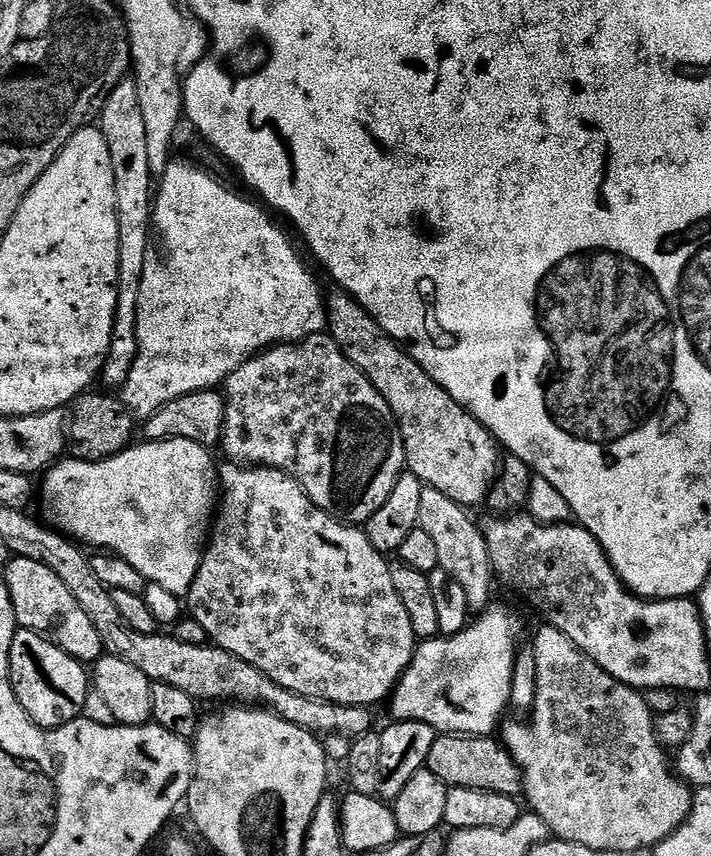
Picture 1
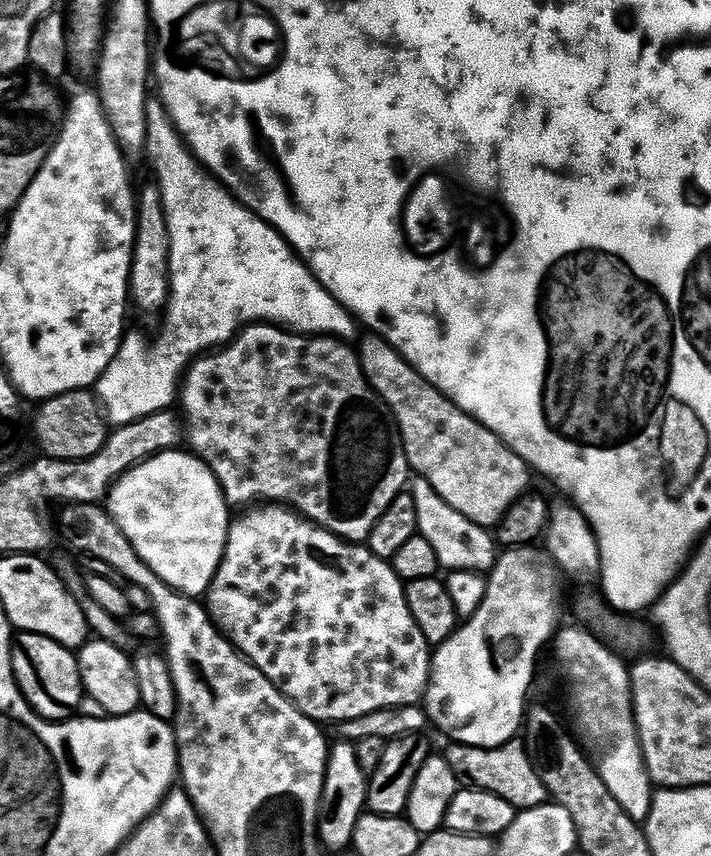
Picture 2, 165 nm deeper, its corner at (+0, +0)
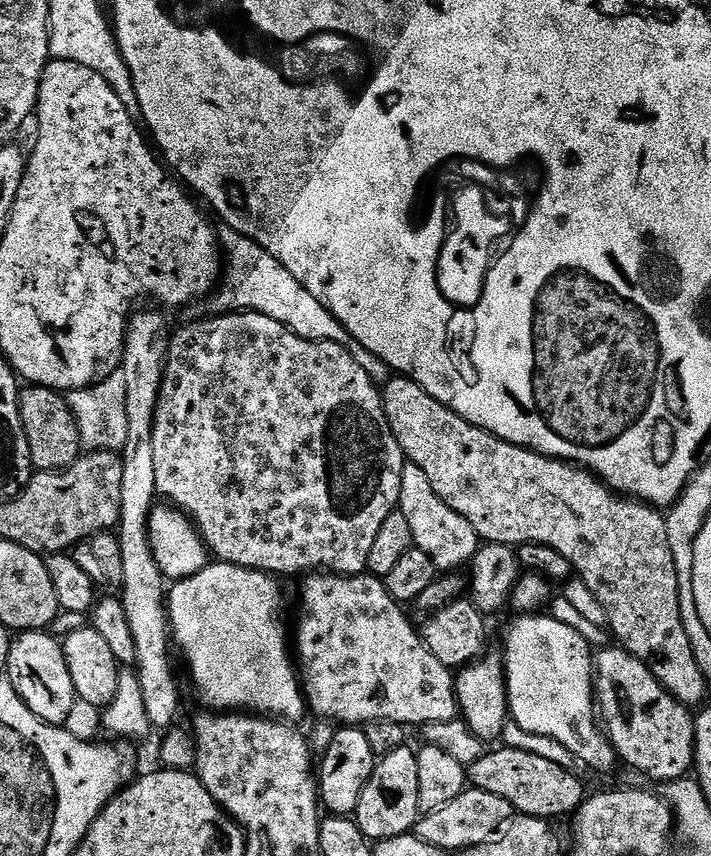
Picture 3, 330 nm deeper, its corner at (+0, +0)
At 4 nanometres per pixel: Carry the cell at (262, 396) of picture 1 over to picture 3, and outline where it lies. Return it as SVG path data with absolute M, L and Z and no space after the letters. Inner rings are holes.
M234 312L234 313L231 313L231 314L216 314L216 315L213 315L213 316L212 316L212 317L211 317L211 318L212 318L212 319L213 319L213 320L200 320L200 321L198 321L198 322L197 322L197 324L188 324L188 325L186 325L186 326L185 326L185 328L184 328L184 329L182 329L182 330L181 330L181 332L180 332L180 333L178 333L178 334L177 334L177 336L176 336L176 333L175 333L175 335L173 335L173 336L172 336L172 337L171 337L171 339L169 339L169 341L168 341L168 360L167 360L167 362L166 362L166 363L165 363L165 364L164 364L164 377L163 377L163 378L162 378L162 386L161 386L161 387L160 387L160 397L159 397L159 398L158 398L158 406L157 406L157 407L156 407L156 417L155 417L155 418L154 418L154 482L155 482L155 483L156 483L156 490L157 490L157 493L159 493L159 495L160 495L160 496L161 496L161 497L163 497L163 499L164 499L164 496L165 496L165 498L166 498L166 499L168 499L168 500L165 500L165 501L167 501L167 503L168 503L168 504L169 504L169 505L172 505L172 506L175 506L175 507L177 507L177 508L179 508L179 509L180 509L180 511L181 511L181 512L183 512L183 513L185 513L185 514L187 514L187 515L188 515L188 516L189 516L189 517L190 517L190 520L191 520L191 523L192 523L192 524L193 524L193 525L194 525L194 528L195 528L195 531L196 531L196 532L197 532L197 533L198 533L198 535L199 535L199 536L200 536L200 537L201 537L201 539L203 539L203 540L204 540L204 545L206 545L206 546L207 546L207 547L208 547L208 550L209 550L209 553L211 553L211 555L212 555L212 556L213 556L213 557L215 557L215 559L216 559L216 560L217 560L217 561L220 561L220 562L223 562L223 563L225 563L225 564L233 564L233 565L234 565L234 566L242 566L242 567L243 567L243 568L255 568L255 569L257 569L257 570L259 570L259 571L261 571L261 572L266 572L266 573L269 573L269 574L275 574L275 575L276 575L276 576L277 576L277 577L280 577L280 578L285 578L285 577L284 577L284 576L292 576L292 575L294 575L294 574L295 574L295 572L300 572L300 573L299 573L299 574L311 574L311 573L314 573L314 572L318 572L318 571L321 571L321 570L323 570L323 571L325 571L325 572L335 572L335 573L336 573L336 575L337 575L337 576L358 576L358 575L361 575L361 574L364 574L364 573L367 573L367 572L368 572L368 559L369 559L369 558L370 558L370 549L372 549L372 547L373 547L373 546L374 546L374 541L376 541L376 539L377 539L377 538L378 538L378 530L379 530L379 528L380 528L380 527L382 527L382 522L386 522L386 518L390 518L390 514L391 514L391 513L392 513L392 512L395 512L395 511L397 511L397 508L398 508L398 505L399 505L399 502L400 502L400 491L401 491L401 490L402 490L402 470L403 470L403 469L404 469L404 466L405 466L405 463L406 463L406 461L405 461L405 458L404 458L404 452L403 452L403 451L402 451L402 449L401 449L401 448L400 448L400 447L399 447L399 446L398 446L398 442L397 442L397 441L396 441L396 439L395 439L395 438L394 438L394 434L393 434L393 433L392 433L392 431L391 431L391 430L390 430L390 422L389 422L389 421L388 421L388 419L387 419L387 418L386 418L386 410L385 410L385 409L384 409L384 398L383 398L383 395L382 395L382 392L381 392L381 389L380 389L380 388L379 388L379 387L378 387L378 384L377 384L377 381L374 381L374 380L372 380L372 379L371 379L371 378L370 378L370 374L366 374L366 370L362 370L362 366L358 366L358 362L354 362L354 358L350 358L350 354L349 354L349 353L348 353L348 351L346 351L346 349L344 349L344 348L343 348L343 347L342 347L342 346L338 346L338 345L337 345L337 344L335 344L335 343L334 343L334 342L326 342L326 341L325 341L325 340L304 340L304 339L302 339L302 338L301 338L301 336L299 336L299 335L298 335L298 334L294 334L294 333L293 333L293 332L292 332L292 330L291 330L291 328L288 328L288 327L286 327L286 326L285 326L285 324L279 324L279 323L278 323L278 322L274 322L274 318L266 318L266 314L258 314L258 313L257 313L257 312Z

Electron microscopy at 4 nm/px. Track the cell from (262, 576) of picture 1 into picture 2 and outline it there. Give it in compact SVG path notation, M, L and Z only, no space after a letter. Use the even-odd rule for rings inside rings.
M285 507L259 508L253 509L254 512L237 521L235 519L228 525L228 541L224 558L206 593L208 614L217 627L228 633L229 639L236 645L237 650L258 670L262 670L262 674L266 674L266 678L270 678L270 682L278 686L278 690L297 710L321 725L339 726L345 724L347 720L362 718L363 715L374 714L378 710L401 708L411 704L419 705L425 697L428 681L431 678L433 653L426 638L422 638L422 630L418 630L418 622L414 622L414 614L410 614L410 606L406 602L404 593L405 581L401 580L391 563L378 558L364 544L349 544L339 536L325 531L324 528L316 527L311 521L305 520Z

